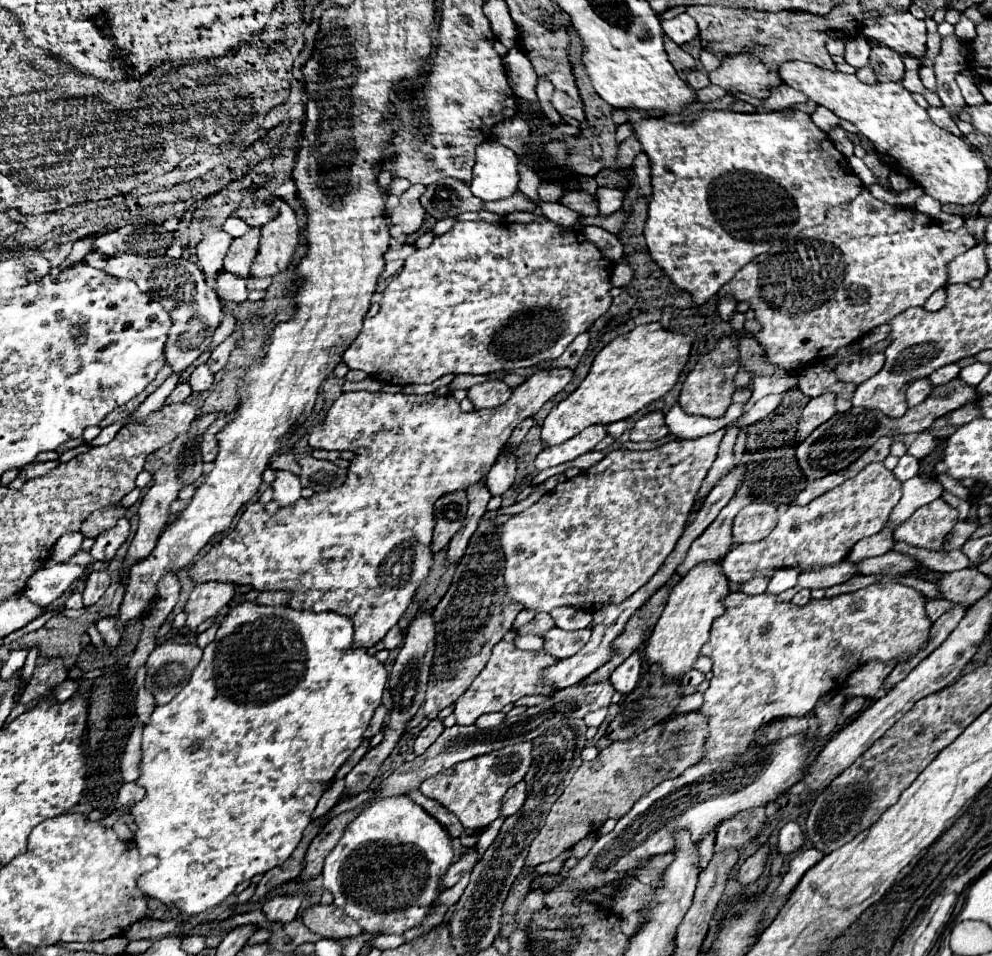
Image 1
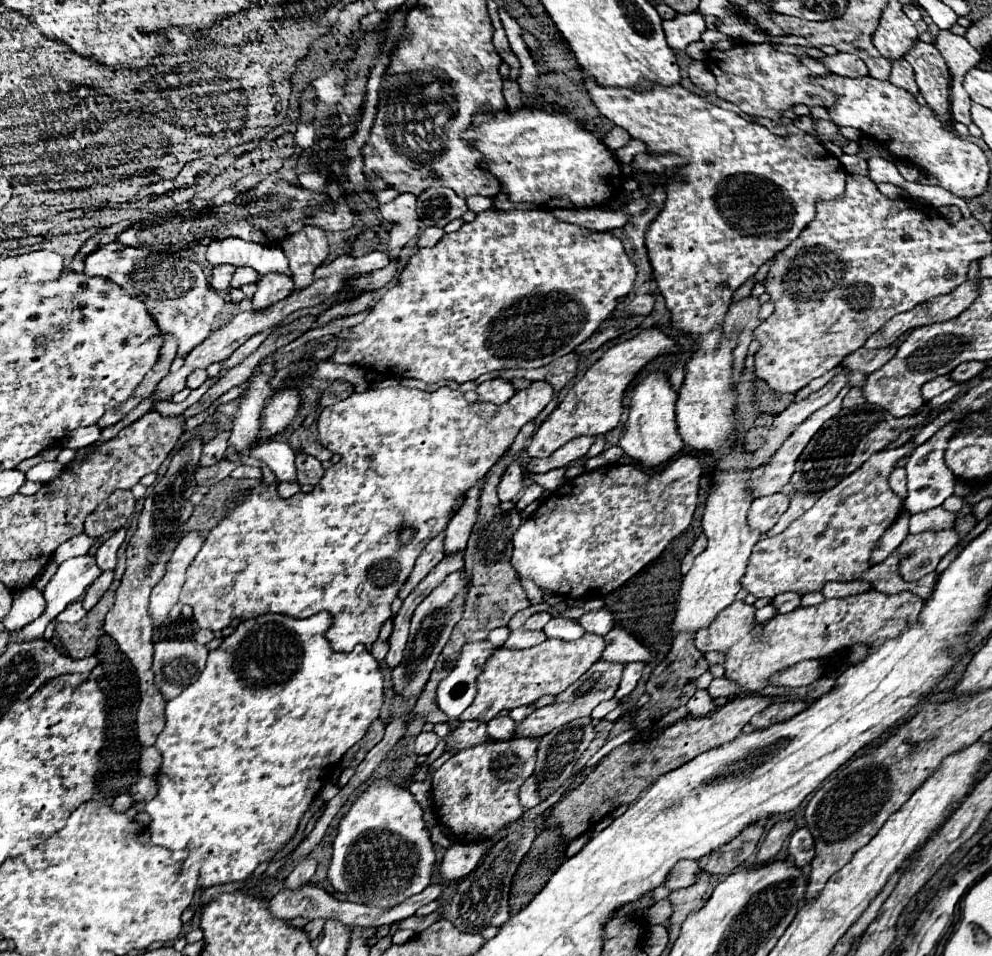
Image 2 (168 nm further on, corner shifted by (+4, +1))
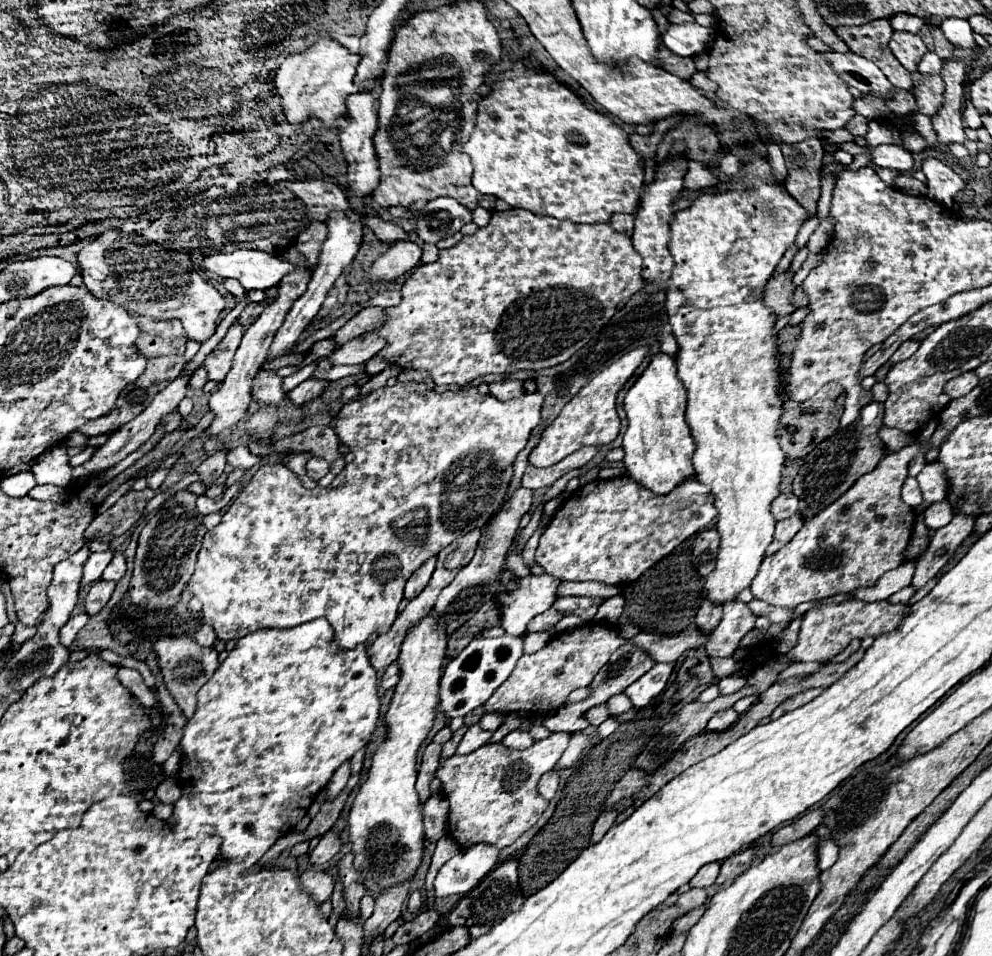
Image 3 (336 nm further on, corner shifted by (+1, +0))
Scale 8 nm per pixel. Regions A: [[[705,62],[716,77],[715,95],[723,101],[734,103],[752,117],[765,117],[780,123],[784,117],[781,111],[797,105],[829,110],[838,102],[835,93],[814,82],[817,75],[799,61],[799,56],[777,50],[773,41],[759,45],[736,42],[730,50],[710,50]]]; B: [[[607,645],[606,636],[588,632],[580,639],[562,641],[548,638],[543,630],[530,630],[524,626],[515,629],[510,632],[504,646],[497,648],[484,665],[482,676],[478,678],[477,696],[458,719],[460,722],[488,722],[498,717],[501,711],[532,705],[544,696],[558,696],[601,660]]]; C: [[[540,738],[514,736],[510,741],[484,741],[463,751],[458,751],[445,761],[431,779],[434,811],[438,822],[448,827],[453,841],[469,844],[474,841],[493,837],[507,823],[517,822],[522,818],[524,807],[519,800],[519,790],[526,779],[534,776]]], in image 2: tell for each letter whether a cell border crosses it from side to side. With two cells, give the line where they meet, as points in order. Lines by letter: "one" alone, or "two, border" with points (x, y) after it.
A: one
B: two, border (548, 638), (524, 649), (511, 649), (506, 648), (504, 645)
C: one

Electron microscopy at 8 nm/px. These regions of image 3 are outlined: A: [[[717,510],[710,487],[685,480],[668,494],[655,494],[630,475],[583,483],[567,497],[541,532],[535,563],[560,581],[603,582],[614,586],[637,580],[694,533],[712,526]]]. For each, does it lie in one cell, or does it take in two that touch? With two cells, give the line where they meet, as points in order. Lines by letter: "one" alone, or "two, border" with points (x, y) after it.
A: one

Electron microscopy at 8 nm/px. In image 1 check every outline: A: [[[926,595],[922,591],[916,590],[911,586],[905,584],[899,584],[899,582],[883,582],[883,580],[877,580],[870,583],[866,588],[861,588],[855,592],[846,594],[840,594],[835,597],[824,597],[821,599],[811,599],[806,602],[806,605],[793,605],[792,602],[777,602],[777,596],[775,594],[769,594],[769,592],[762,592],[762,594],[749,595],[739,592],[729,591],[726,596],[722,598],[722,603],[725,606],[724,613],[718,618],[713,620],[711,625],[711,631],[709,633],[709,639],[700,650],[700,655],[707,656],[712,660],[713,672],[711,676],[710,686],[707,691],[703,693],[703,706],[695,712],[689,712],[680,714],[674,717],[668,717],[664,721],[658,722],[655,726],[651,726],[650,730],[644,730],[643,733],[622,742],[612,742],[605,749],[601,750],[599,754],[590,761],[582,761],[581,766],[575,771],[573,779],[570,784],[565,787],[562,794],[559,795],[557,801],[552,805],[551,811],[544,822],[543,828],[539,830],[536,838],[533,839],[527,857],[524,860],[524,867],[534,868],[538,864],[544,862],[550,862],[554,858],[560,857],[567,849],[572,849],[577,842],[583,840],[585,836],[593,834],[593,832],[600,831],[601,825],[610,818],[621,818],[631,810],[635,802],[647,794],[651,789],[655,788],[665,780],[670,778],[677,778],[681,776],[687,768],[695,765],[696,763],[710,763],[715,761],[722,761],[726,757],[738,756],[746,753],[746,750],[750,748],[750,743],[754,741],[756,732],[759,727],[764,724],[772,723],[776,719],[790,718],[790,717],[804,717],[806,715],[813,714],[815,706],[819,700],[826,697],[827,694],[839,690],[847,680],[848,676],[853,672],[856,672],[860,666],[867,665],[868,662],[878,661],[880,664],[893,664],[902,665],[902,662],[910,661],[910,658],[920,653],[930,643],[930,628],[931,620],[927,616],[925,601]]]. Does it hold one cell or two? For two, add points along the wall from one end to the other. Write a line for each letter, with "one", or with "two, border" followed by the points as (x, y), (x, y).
A: two, border (695, 711), (707, 719), (702, 753), (698, 762)

